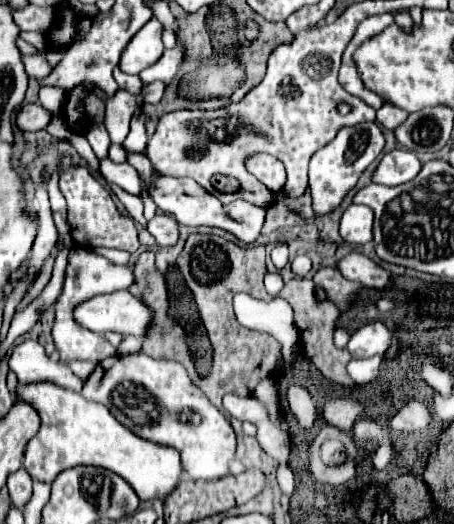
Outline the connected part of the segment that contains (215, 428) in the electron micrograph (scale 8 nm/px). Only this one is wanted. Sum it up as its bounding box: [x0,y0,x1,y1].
[83,352,237,480]

